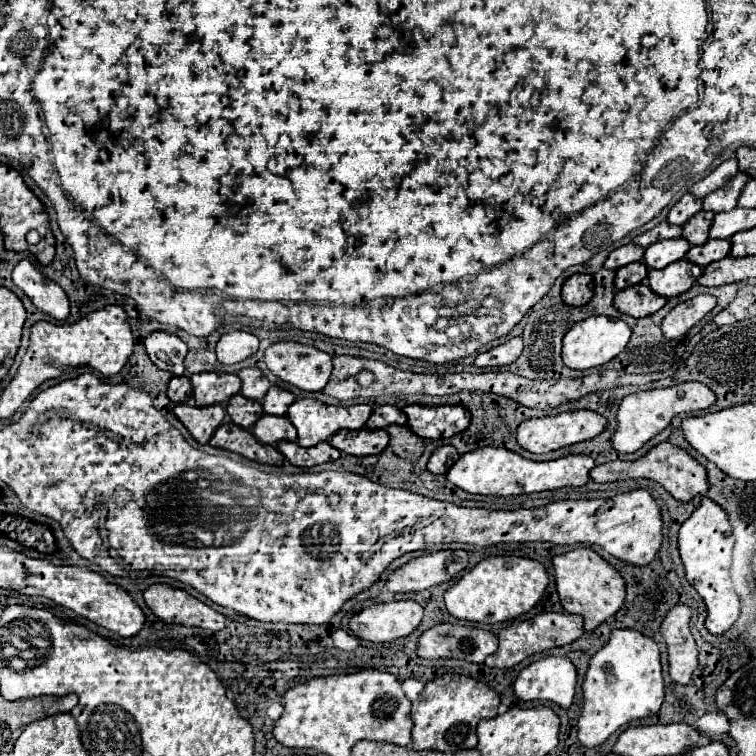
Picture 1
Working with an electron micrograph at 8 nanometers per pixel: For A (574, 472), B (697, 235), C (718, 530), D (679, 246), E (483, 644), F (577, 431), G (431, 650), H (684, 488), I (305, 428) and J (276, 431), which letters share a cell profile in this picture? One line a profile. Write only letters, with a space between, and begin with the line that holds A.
A
B
C
D
E G
F
H
I
J

